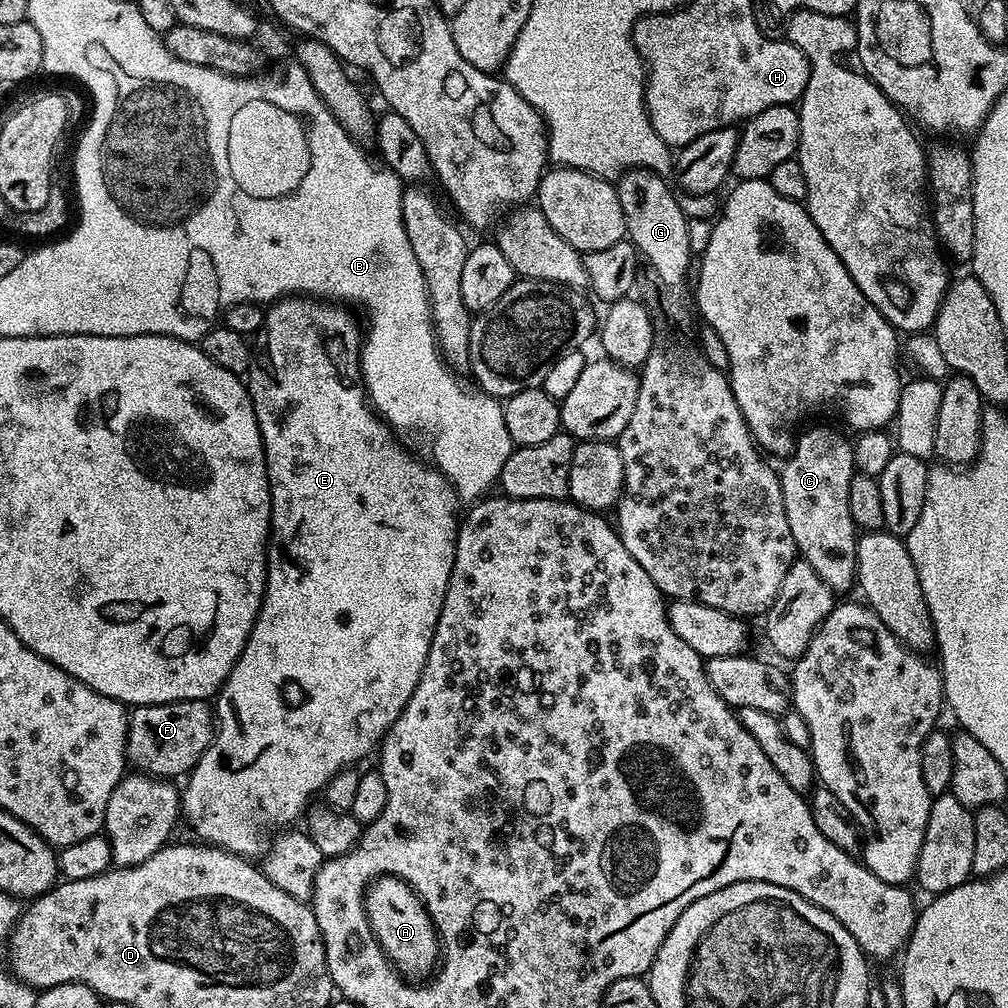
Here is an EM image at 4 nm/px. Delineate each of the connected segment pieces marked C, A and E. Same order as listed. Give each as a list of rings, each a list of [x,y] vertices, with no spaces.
[[[812,428],[809,432],[799,433],[798,439],[795,441],[791,456],[783,461],[784,469],[779,469],[780,486],[782,490],[782,502],[786,510],[786,522],[790,522],[790,534],[796,543],[796,551],[806,562],[810,562],[810,566],[814,566],[818,578],[822,578],[822,582],[826,582],[826,586],[832,588],[833,593],[840,594],[848,587],[856,584],[856,542],[858,539],[858,529],[854,521],[850,518],[850,478],[856,472],[856,463],[854,462],[854,454],[852,453],[852,440],[844,437],[842,433],[835,432],[832,428]]]
[[[380,876],[364,890],[364,914],[375,943],[384,952],[384,959],[405,978],[424,978],[437,967],[440,959],[440,937],[428,909],[420,903],[416,891],[396,876]]]
[[[285,298],[275,301],[265,311],[264,326],[256,333],[254,337],[254,347],[252,348],[252,367],[246,376],[246,387],[248,395],[252,398],[254,406],[254,414],[258,418],[258,426],[262,434],[262,442],[264,443],[264,457],[266,458],[266,474],[268,475],[268,485],[270,486],[270,498],[272,499],[272,519],[268,530],[268,569],[266,570],[266,586],[264,587],[264,597],[262,598],[262,606],[258,618],[252,627],[250,638],[246,642],[246,646],[242,650],[242,654],[238,658],[238,662],[234,662],[234,666],[230,670],[230,674],[224,679],[224,684],[214,697],[214,720],[218,727],[215,729],[212,744],[204,751],[202,758],[191,772],[187,773],[186,781],[188,785],[183,785],[182,795],[180,798],[180,806],[182,809],[183,819],[188,819],[188,824],[192,827],[192,832],[197,841],[203,842],[214,848],[225,848],[228,852],[233,852],[235,856],[243,856],[245,858],[260,858],[268,850],[268,845],[273,839],[275,830],[283,829],[285,826],[292,826],[296,819],[303,817],[307,813],[310,805],[313,803],[312,795],[323,793],[328,780],[334,778],[334,774],[338,774],[343,768],[350,768],[359,765],[363,756],[368,756],[377,751],[378,745],[384,739],[384,733],[400,715],[406,706],[406,702],[410,702],[410,694],[414,694],[414,686],[418,686],[418,678],[422,678],[422,670],[426,666],[426,658],[430,654],[430,646],[432,639],[436,633],[436,623],[440,617],[442,610],[442,602],[444,595],[448,589],[450,582],[450,574],[454,570],[454,554],[456,553],[456,534],[458,531],[458,515],[456,516],[456,504],[458,505],[458,497],[452,488],[452,483],[438,471],[431,463],[423,464],[420,460],[415,460],[398,441],[394,435],[393,429],[389,428],[375,411],[370,407],[369,401],[366,399],[364,385],[360,379],[360,345],[362,343],[362,328],[356,325],[356,320],[348,312],[347,307],[341,306],[336,302],[317,302],[312,298]]]

